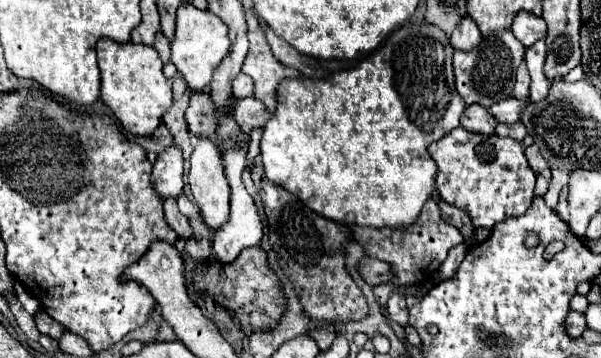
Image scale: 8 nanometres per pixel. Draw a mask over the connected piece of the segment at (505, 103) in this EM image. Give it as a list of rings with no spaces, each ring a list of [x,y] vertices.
[[[507,97],[499,103],[495,103],[493,107],[489,107],[489,111],[497,117],[497,121],[505,121],[505,123],[515,123],[519,121],[519,117],[523,115],[523,111],[529,107],[529,99],[515,99],[515,97]]]

